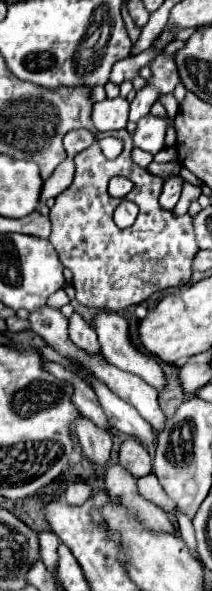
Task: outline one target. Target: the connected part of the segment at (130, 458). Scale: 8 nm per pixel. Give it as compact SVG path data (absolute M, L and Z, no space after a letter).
M135 437L121 443L119 463L123 467L127 467L127 471L133 477L143 477L143 475L149 475L149 471L151 471L151 455Z

